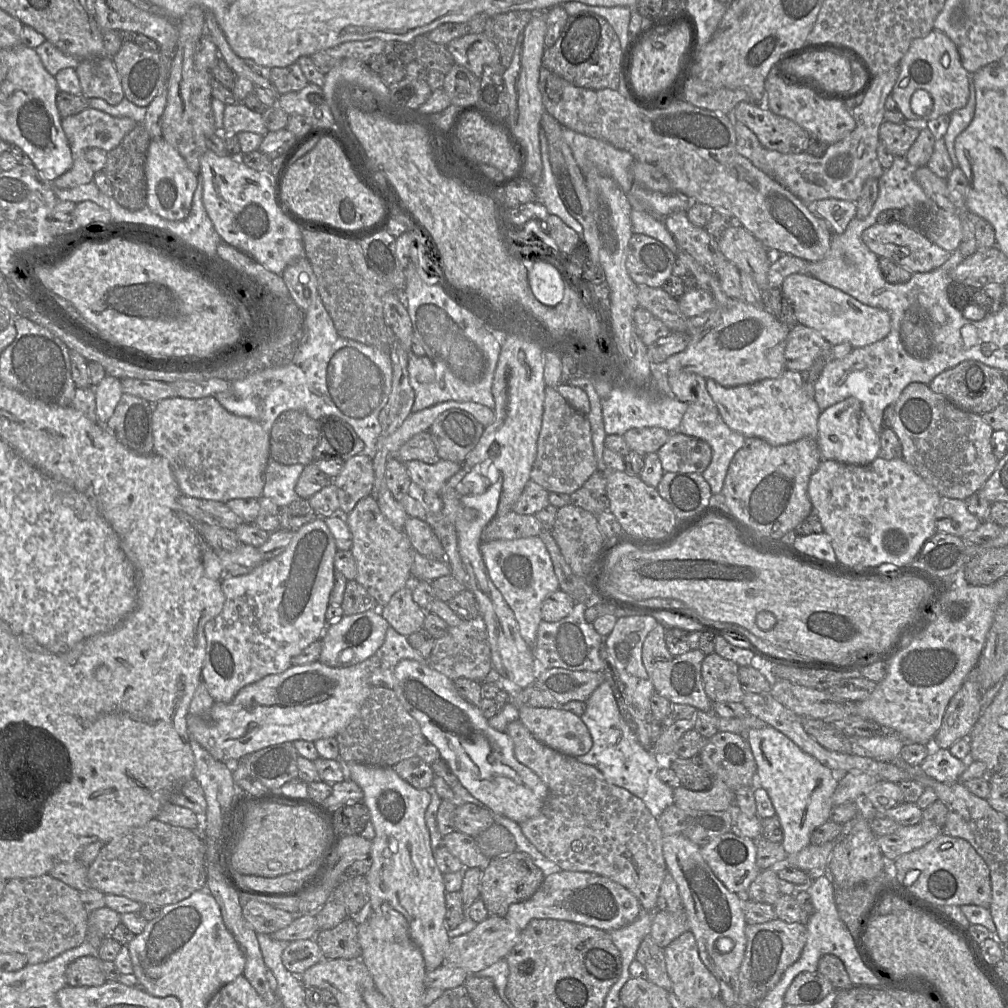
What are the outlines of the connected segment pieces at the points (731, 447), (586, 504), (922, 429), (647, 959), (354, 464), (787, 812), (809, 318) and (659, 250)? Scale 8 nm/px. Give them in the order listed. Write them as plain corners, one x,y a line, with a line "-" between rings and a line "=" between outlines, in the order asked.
688,403
687,410
677,431
688,436
700,438
711,446
712,459
702,475
710,485
712,494
721,493
730,462
736,452
744,445
746,437
730,429
718,410
709,410
698,403
=
595,471
578,490
570,494
570,504
595,516
608,511
605,473
=
913,382
903,390
895,403
891,428
901,442
902,458
931,484
941,497
966,500
982,488
997,467
999,460
994,455
991,444
992,427
981,415
956,407
926,384
=
646,936
638,946
635,959
645,967
649,981
667,991
672,991
672,983
667,973
664,950
650,936
=
366,454
349,458
333,480
337,487
340,510
348,514
362,498
371,495
374,484
373,459
=
770,725
749,729
746,739
757,766
756,783
766,790
782,826
784,850
797,853
810,844
813,830
829,820
838,775
=
808,274
789,275
781,291
793,305
798,324
816,330
833,346
848,342
859,348
884,339
890,332
891,317
886,310
865,305
=
633,234
627,247
626,269
637,285
661,288
671,276
677,256
660,241

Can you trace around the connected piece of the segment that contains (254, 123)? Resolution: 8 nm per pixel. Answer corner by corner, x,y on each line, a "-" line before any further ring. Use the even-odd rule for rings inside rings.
242,102
226,105
224,110
225,134
238,134
239,132
254,132
262,136
268,133
261,113
249,109

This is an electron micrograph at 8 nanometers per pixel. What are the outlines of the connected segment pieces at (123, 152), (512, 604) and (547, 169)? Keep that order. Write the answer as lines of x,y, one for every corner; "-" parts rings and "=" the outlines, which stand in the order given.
138,124
107,154
103,171
112,185
113,198
120,206
130,211
140,210
147,205
145,162
150,142
151,137
147,129
143,124
=
539,536
493,540
482,542
480,551
492,582
514,613
520,635
532,649
536,643
538,626
543,620
542,603
549,594
560,589
544,542
=
541,126
539,131
539,142
543,168
541,181
535,186
537,201
545,206
549,214
558,216
566,225
577,232
582,241
583,227
568,213
559,195
556,181
551,170
548,141

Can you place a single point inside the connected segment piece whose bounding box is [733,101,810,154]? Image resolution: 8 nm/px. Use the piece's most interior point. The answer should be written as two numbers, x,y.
774,132

